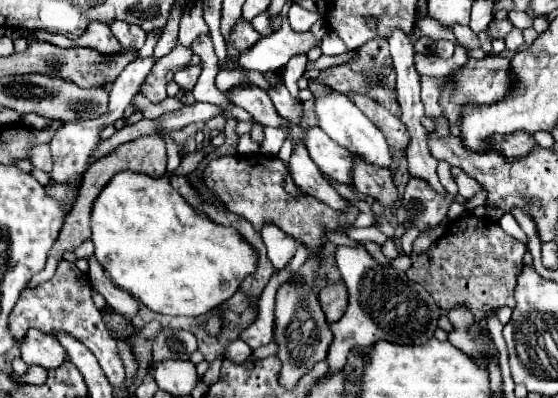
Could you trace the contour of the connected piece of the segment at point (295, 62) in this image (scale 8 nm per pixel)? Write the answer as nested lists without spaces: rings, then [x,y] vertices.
[[[298,55],[298,57],[292,57],[286,65],[286,73],[284,73],[284,85],[288,87],[290,95],[294,97],[294,101],[302,103],[300,101],[300,89],[298,89],[298,79],[302,77],[304,69],[306,69],[306,61],[308,57],[306,55]]]

